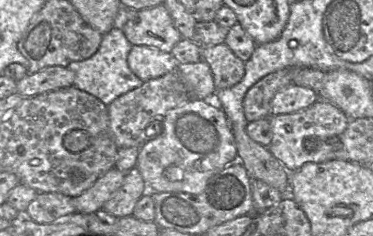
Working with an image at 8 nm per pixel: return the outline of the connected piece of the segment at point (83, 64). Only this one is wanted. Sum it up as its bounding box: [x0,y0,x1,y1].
[67,27,144,106]

